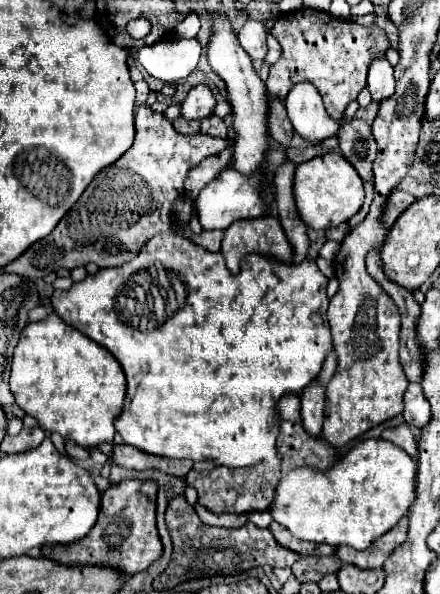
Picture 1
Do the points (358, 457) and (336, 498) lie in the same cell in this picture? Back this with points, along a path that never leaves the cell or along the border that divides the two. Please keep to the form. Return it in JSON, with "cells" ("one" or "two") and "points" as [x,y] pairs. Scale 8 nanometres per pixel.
{"cells":"one","points":[[348,462]]}

